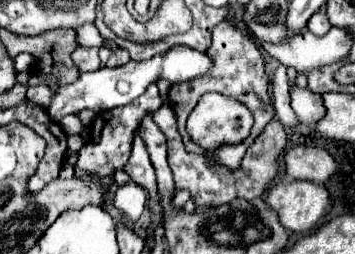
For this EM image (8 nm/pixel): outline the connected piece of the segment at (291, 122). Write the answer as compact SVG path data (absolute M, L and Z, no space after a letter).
M279 66L275 70L273 76L273 106L275 106L275 114L279 118L279 122L285 128L295 128L299 126L299 120L291 108L291 98L289 98L289 88L287 88L287 74L285 74L287 66Z

